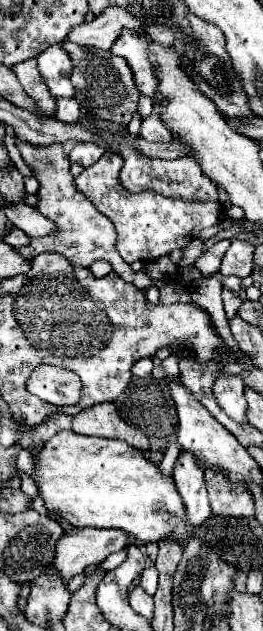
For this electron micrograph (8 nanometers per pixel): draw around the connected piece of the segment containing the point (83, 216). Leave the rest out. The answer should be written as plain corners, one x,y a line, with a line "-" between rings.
22,142
18,144
20,154
24,158
24,162
28,164
28,168
32,172
36,172
34,176
40,182
40,190
38,190
38,204
34,206
38,212
42,212
48,220
52,220
56,224
56,232
52,232
52,236
42,236
42,238
32,238
28,246
20,246
16,248
16,252
20,252
20,256
24,258
36,258
42,252
58,252
62,256
66,256
68,260
72,260
72,264
76,268
88,268
94,260
108,260
114,268
114,272
124,280
134,284
140,292
146,292
148,288
158,288
160,290
160,304
172,304
172,302
192,302
190,300
190,288
182,286
182,284
174,284
170,280
154,280
150,278
144,270
140,272
132,272
132,268
122,260
122,256
116,250
116,230
114,224
100,214
74,186
74,178
70,174
70,160
68,156
62,152
62,146
50,146
50,148
36,148
36,146
24,146

